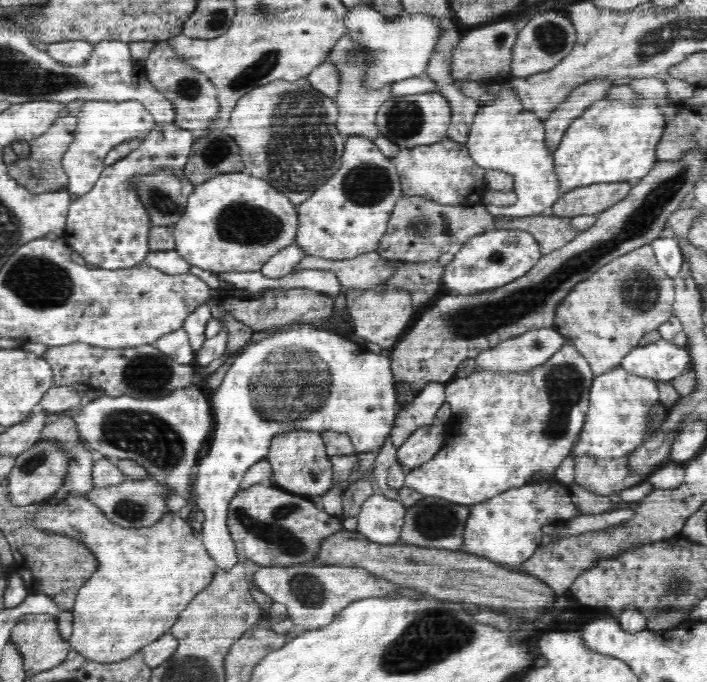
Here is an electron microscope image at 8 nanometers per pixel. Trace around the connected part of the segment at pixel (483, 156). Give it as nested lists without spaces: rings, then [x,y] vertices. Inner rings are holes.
[[[505,82],[502,85],[498,98],[492,104],[481,104],[476,112],[471,130],[467,134],[466,147],[469,149],[470,157],[486,170],[503,170],[514,176],[512,190],[516,193],[516,202],[510,206],[494,206],[484,204],[484,207],[493,217],[510,216],[511,218],[530,217],[548,213],[551,206],[559,199],[559,185],[556,184],[554,165],[552,165],[553,154],[548,151],[545,142],[545,127],[533,113],[526,112],[512,86]]]

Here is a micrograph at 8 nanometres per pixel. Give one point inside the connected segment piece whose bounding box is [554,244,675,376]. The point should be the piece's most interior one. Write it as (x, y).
(605, 316)

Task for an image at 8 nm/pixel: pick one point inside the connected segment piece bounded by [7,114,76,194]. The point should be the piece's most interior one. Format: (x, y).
(42, 171)

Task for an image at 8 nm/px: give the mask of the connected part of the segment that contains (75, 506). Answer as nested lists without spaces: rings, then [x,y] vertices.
[[[73,417],[58,418],[56,422],[46,423],[41,430],[40,440],[51,441],[56,448],[67,453],[67,477],[53,495],[40,502],[39,509],[31,518],[31,524],[38,530],[62,534],[85,544],[97,558],[98,570],[78,590],[72,610],[73,632],[68,641],[70,649],[87,659],[108,664],[127,659],[169,633],[179,614],[213,582],[214,563],[199,533],[192,529],[187,519],[164,516],[156,525],[125,529],[110,521],[100,507],[90,502],[88,494],[94,488],[92,466],[95,461],[91,452],[82,446],[78,432],[77,422]]]

